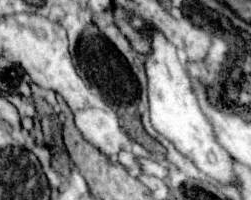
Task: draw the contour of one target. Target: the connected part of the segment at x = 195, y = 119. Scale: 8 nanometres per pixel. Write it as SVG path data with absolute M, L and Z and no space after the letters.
M131 17L131 25L135 25L135 29L147 29L147 37L151 37L151 53L147 53L145 57L151 125L155 127L157 133L167 137L177 147L177 151L181 151L187 159L191 159L197 165L197 169L201 169L205 175L209 175L219 183L235 183L233 157L217 143L211 123L201 113L199 103L191 93L187 71L179 63L177 47L171 45L171 41L167 41L167 37L159 33L159 29L151 29L151 25L143 25L139 17Z

